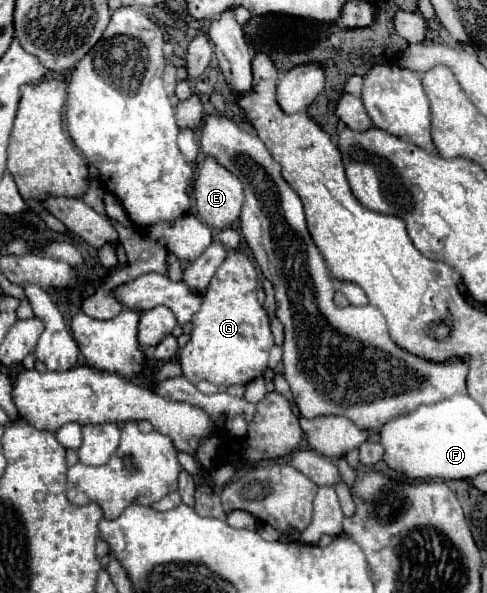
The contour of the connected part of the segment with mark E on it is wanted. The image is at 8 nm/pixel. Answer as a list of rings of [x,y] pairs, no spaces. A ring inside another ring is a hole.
[[[206,157],[204,163],[200,165],[198,173],[196,173],[194,199],[196,199],[196,205],[194,205],[196,207],[196,215],[198,215],[200,221],[204,221],[206,225],[210,225],[214,229],[226,229],[240,215],[240,209],[242,209],[242,203],[244,203],[242,183],[228,169],[220,167],[220,163],[216,163],[212,157]]]

